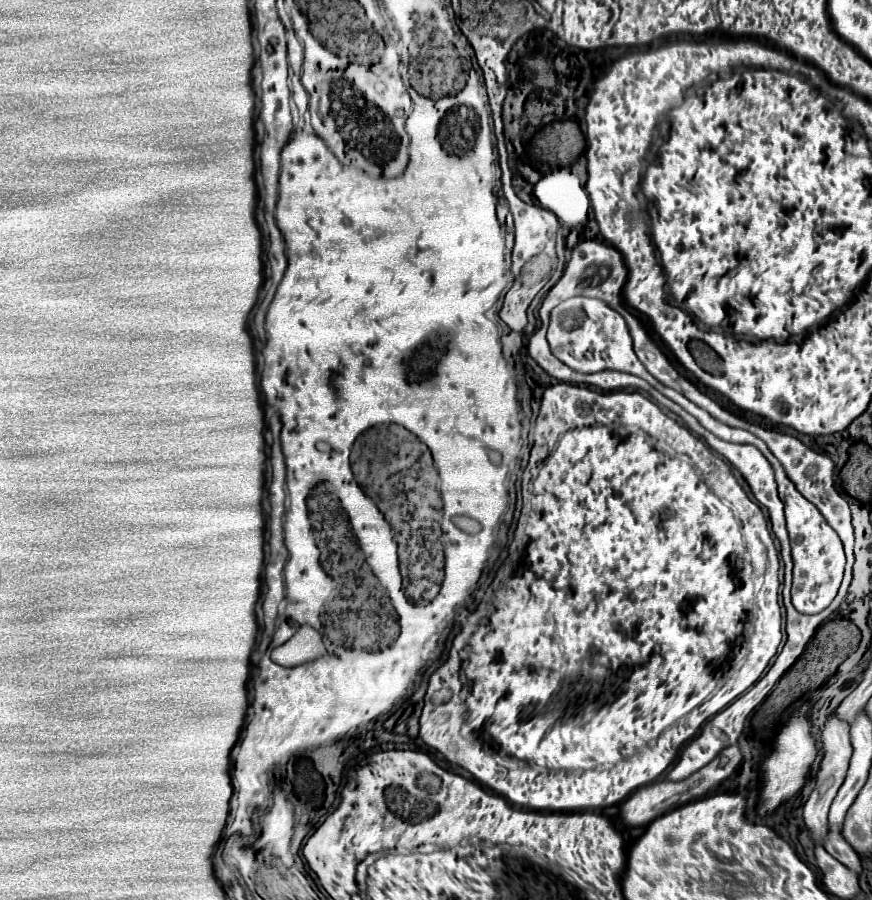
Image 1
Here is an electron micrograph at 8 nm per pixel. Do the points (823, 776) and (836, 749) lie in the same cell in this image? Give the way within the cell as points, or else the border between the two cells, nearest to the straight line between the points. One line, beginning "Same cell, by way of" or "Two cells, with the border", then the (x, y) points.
Same cell, by way of (834, 763)

